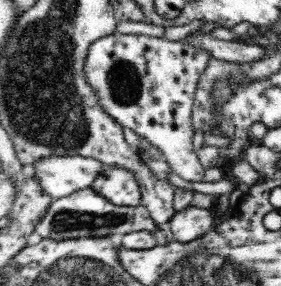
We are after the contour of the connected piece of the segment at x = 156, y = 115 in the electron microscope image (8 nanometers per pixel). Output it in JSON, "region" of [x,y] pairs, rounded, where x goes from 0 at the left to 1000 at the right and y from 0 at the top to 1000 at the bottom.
{"region":[[[413,112],[402,126],[374,126],[324,154],[306,203],[313,283],[335,308],[363,381],[445,448],[466,448],[491,476],[555,510],[623,608],[665,636],[715,636],[733,601],[687,517],[680,385],[708,266],[730,245],[747,199],[758,196],[665,150],[609,147],[584,129],[431,122]]]}

